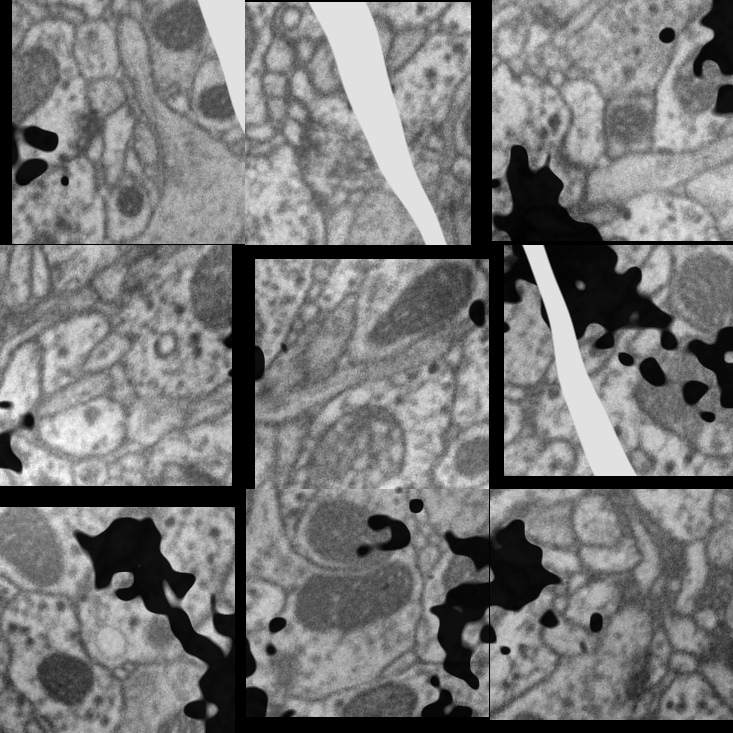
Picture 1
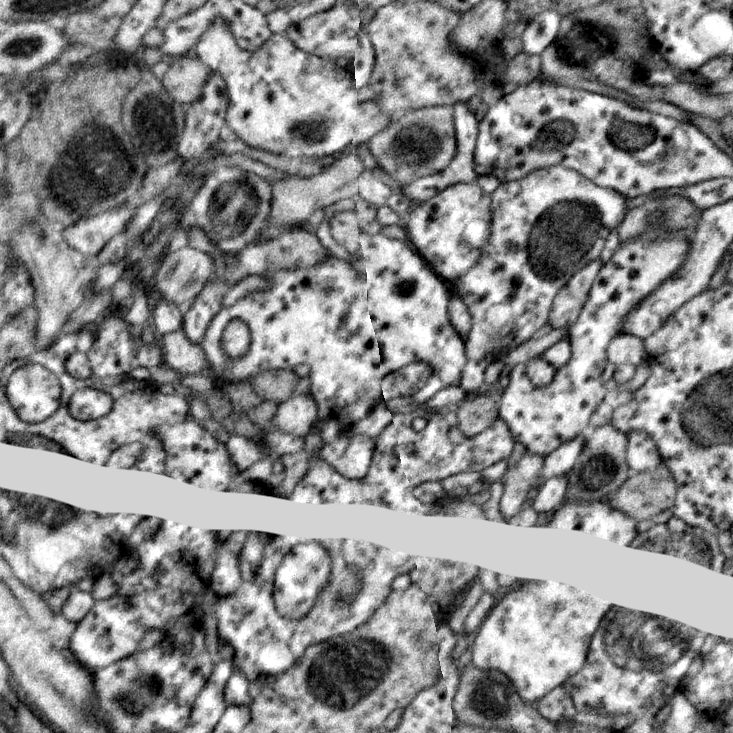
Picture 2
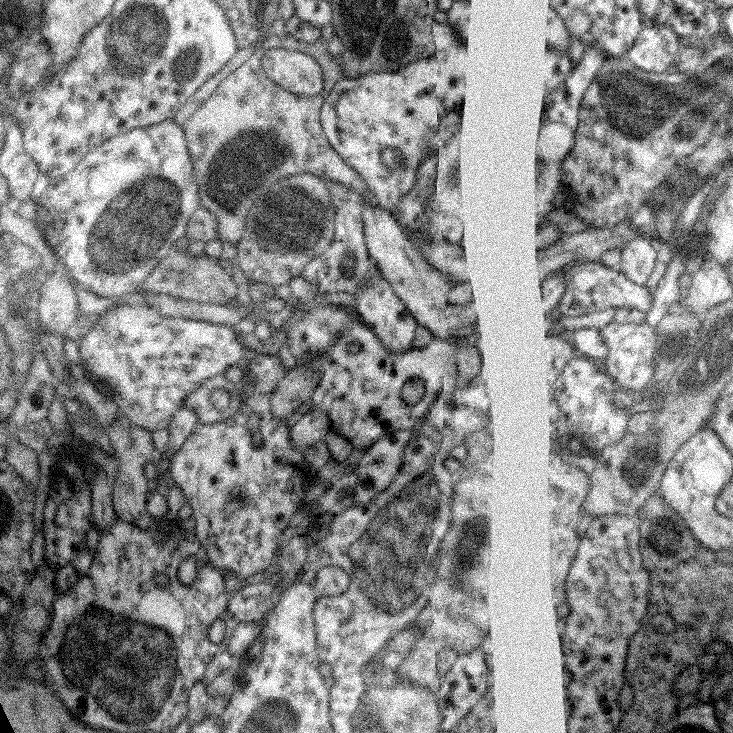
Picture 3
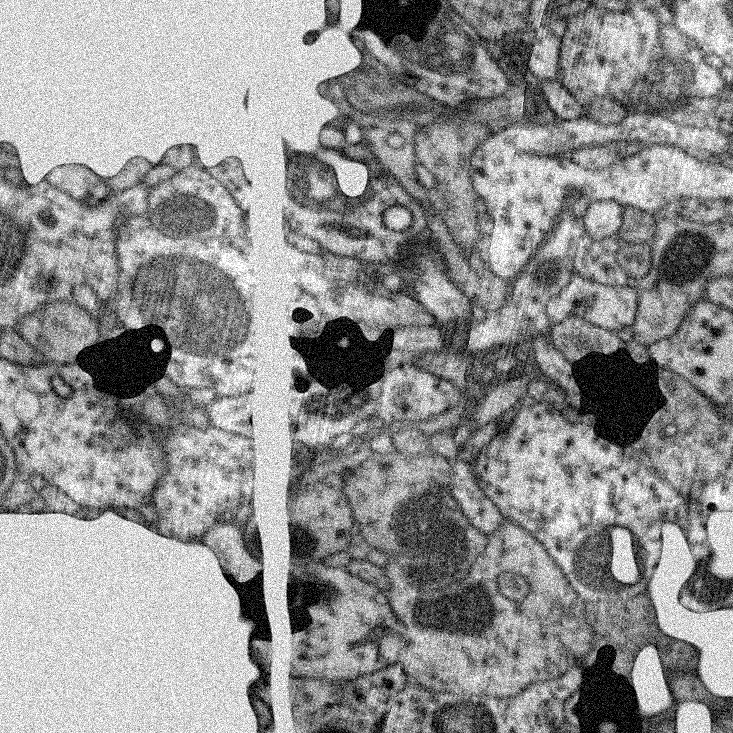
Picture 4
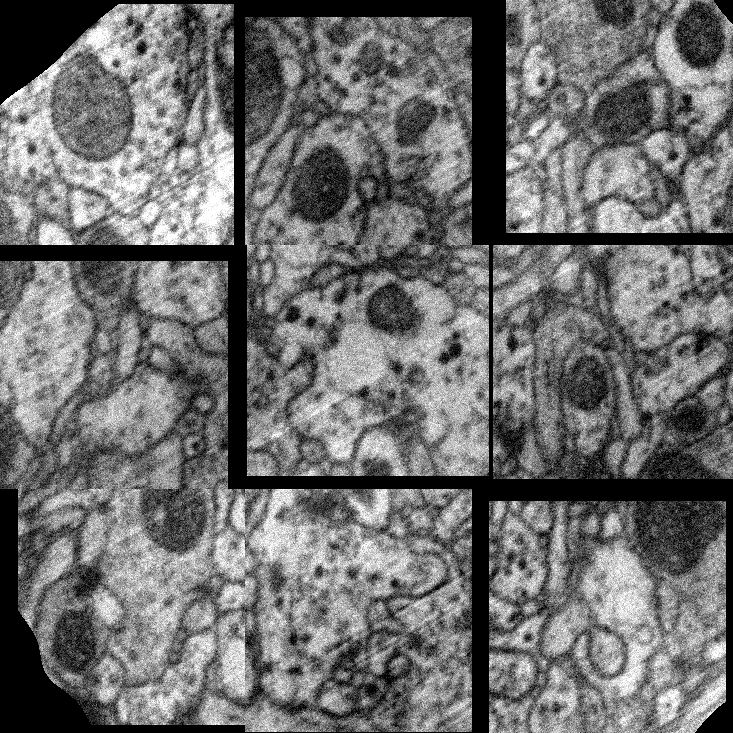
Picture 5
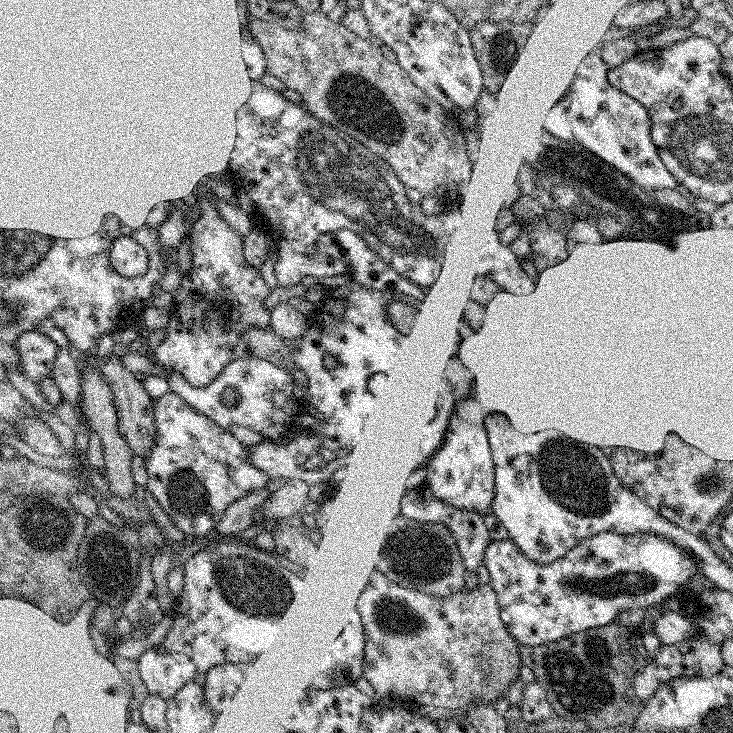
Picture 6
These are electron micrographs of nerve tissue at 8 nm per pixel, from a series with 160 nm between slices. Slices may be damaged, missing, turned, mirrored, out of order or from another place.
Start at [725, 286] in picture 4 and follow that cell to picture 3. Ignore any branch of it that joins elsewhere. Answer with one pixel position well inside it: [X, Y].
[711, 286]

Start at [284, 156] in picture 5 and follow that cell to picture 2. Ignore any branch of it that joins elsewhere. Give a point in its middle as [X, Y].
[567, 302]

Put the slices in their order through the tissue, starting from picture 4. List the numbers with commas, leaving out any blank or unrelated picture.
4, 1, 3, 6, 2, 5

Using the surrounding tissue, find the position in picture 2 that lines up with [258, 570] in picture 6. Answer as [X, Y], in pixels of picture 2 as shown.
[306, 146]

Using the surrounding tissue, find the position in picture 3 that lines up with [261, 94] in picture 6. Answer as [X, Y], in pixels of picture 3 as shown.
[366, 663]

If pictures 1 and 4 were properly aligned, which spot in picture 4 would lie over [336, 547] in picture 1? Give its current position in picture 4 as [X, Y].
[447, 558]

